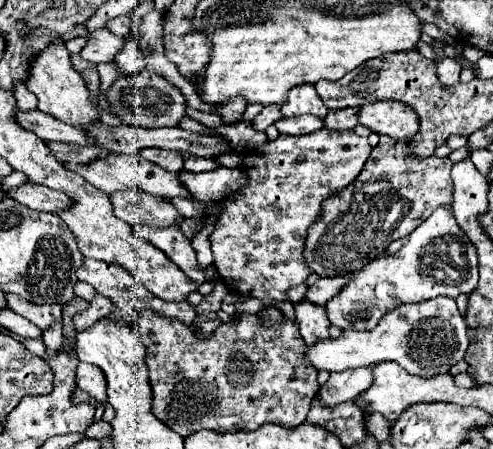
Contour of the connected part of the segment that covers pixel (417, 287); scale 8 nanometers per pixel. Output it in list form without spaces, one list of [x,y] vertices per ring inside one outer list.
[[[441,206],[409,234],[407,244],[397,254],[377,258],[355,272],[345,288],[325,304],[325,310],[329,322],[341,330],[371,330],[399,304],[425,302],[437,296],[457,298],[459,294],[471,294],[477,286],[477,278],[477,252],[455,222],[453,210]]]

